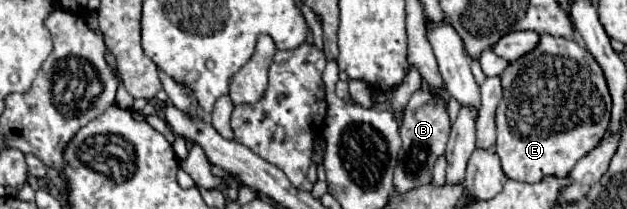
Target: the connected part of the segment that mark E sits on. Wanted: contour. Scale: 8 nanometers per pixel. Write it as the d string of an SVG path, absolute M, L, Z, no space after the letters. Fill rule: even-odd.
M541 35L539 45L523 57L511 61L501 73L503 97L497 107L497 147L495 153L501 159L507 179L535 183L545 175L565 177L575 163L587 155L607 133L611 123L611 95L603 75L603 69L589 53L585 45L573 39Z

